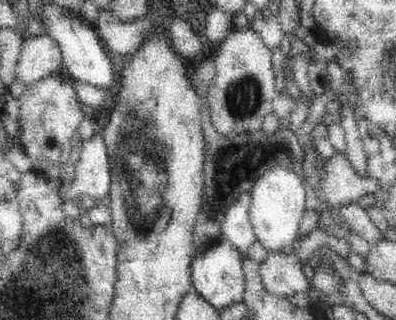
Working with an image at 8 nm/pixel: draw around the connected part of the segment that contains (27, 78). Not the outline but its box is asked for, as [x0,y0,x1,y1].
[16,35,65,85]

